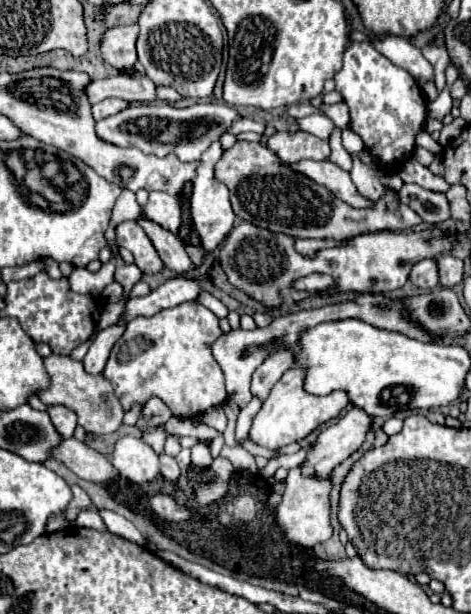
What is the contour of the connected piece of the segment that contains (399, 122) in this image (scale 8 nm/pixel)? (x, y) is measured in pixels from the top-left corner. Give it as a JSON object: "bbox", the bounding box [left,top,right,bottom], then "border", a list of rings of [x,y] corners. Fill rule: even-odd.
{"bbox":[334,42,426,172],"border":[[[354,42],[344,52],[344,66],[334,76],[336,92],[342,94],[350,110],[350,130],[364,142],[366,152],[384,172],[396,172],[414,152],[414,138],[426,124],[426,100],[418,82],[402,68],[394,66],[370,42]]]}

